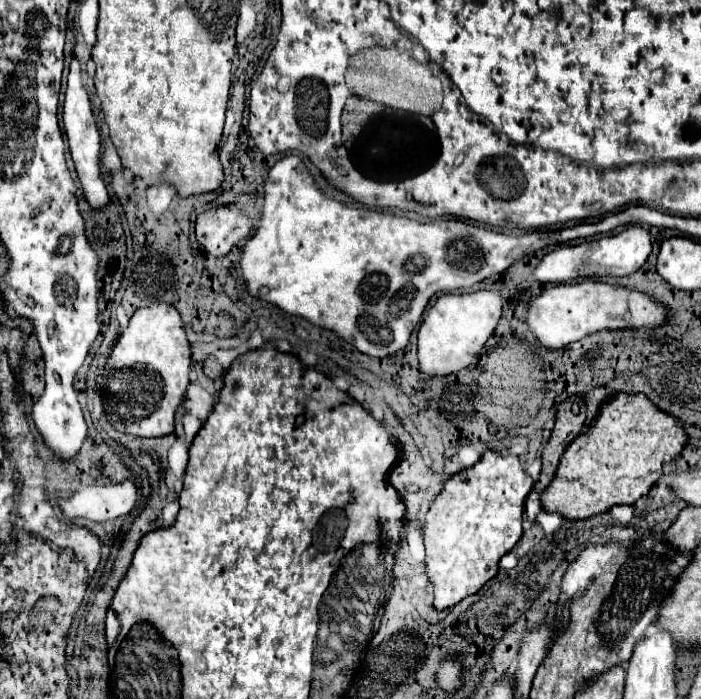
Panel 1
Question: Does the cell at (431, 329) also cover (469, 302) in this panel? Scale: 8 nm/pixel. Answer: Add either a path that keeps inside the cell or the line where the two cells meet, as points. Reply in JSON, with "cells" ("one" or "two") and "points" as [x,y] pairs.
{"cells":"one","points":[[456,325]]}

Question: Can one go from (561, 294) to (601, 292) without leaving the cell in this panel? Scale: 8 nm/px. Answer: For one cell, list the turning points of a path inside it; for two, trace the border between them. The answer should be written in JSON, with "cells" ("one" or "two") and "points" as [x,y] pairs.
{"cells":"one","points":[[582,288]]}

